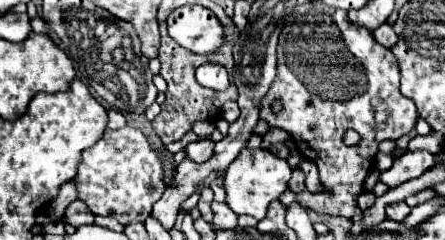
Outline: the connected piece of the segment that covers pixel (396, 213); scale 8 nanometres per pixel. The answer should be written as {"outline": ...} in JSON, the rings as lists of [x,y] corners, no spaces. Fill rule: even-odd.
{"outline":[[[397,202],[397,204],[389,204],[387,206],[387,218],[389,220],[401,222],[401,220],[405,220],[409,216],[409,212],[411,212],[411,208],[405,202]]]}

